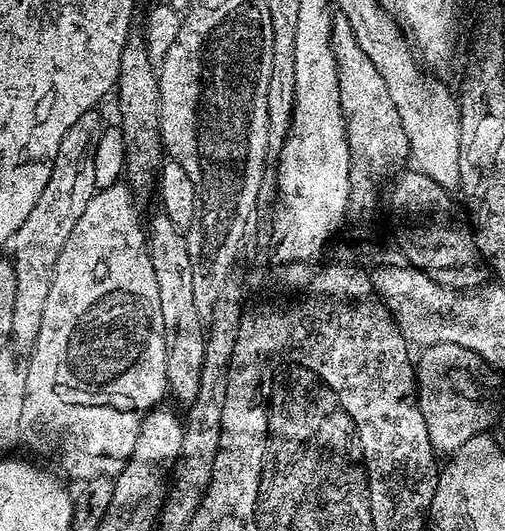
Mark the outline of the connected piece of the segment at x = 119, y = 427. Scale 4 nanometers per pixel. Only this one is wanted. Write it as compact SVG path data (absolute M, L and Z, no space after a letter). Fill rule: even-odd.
M107 186L96 189L95 195L85 204L85 212L77 219L73 232L69 232L69 240L61 248L61 256L57 256L57 264L53 272L53 284L49 284L49 296L45 299L45 313L41 316L41 332L37 332L37 340L29 352L31 358L25 362L25 405L21 408L21 428L19 436L22 445L36 450L39 454L59 454L59 462L63 465L62 473L71 474L75 478L92 478L98 474L112 476L123 469L123 465L133 456L133 444L137 444L137 432L141 432L141 424L145 416L154 406L160 405L168 393L165 376L165 323L161 317L161 299L157 289L157 272L153 272L153 260L147 251L147 232L144 223L139 223L139 214L135 211L136 195L130 186Z

